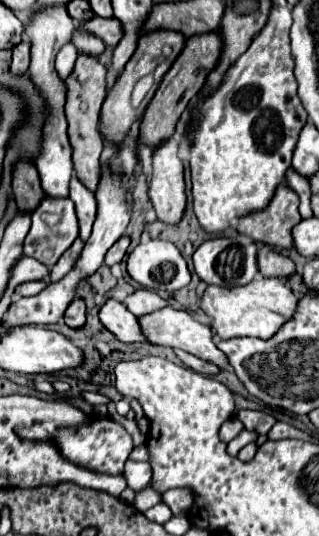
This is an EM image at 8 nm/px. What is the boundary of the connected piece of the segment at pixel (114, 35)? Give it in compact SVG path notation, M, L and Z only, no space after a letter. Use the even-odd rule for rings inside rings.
M94 17L94 19L86 21L86 23L80 23L78 29L84 31L84 33L92 33L92 35L96 35L98 39L102 39L102 41L104 41L106 45L110 45L110 47L114 47L114 45L120 41L120 37L122 37L120 21L114 19L114 17L112 17L112 19Z

